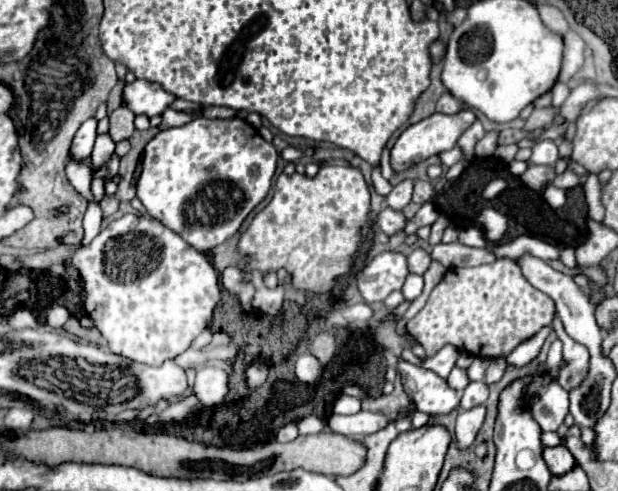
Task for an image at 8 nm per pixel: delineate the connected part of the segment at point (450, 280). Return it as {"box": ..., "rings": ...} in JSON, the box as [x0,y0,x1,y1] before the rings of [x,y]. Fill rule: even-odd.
{"box":[408,259,554,357],"rings":[[[496,259],[488,265],[478,267],[452,267],[446,271],[444,279],[432,289],[426,305],[408,321],[408,333],[424,347],[426,357],[434,357],[444,345],[454,345],[466,353],[480,357],[506,357],[522,341],[536,335],[544,325],[550,325],[554,317],[554,301],[532,287],[522,275],[520,267],[512,259]]]}

